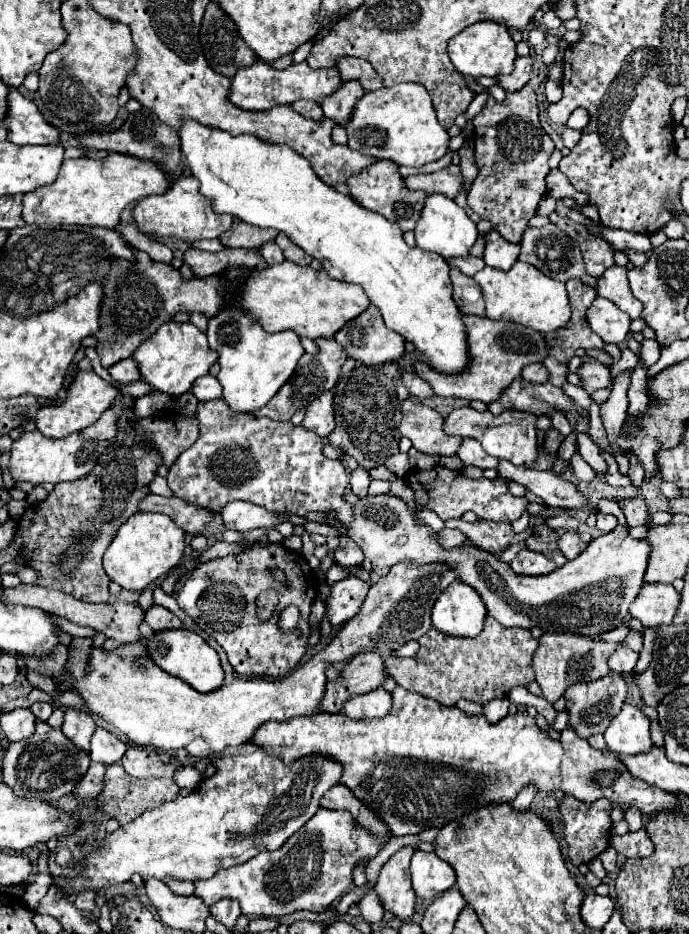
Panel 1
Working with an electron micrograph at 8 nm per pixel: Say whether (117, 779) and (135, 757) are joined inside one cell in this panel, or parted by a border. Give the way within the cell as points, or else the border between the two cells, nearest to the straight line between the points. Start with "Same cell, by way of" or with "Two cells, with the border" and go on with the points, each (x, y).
Two cells, with the border (121, 762), (121, 764), (124, 766), (124, 771), (128, 773), (128, 775), (131, 775), (132, 777), (137, 777), (138, 779), (173, 779)

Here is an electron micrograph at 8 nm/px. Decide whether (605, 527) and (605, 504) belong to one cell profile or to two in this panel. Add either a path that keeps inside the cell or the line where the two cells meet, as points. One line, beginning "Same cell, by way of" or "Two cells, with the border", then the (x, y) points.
Two cells, with the border (599, 512), (604, 512), (613, 515), (614, 517), (617, 517), (620, 521)

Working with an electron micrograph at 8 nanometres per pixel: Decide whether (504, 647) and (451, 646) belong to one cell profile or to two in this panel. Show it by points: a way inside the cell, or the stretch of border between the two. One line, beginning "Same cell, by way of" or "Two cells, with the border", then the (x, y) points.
Same cell, by way of (478, 648)

